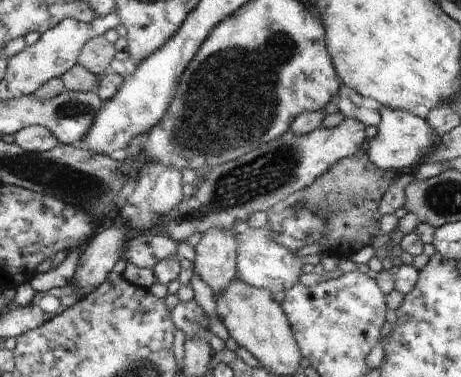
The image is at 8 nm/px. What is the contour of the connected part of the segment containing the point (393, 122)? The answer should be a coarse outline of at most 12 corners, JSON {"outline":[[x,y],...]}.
{"outline":[[375,99],[352,103],[376,109],[378,132],[368,159],[380,169],[413,172],[439,144],[428,122]]}

